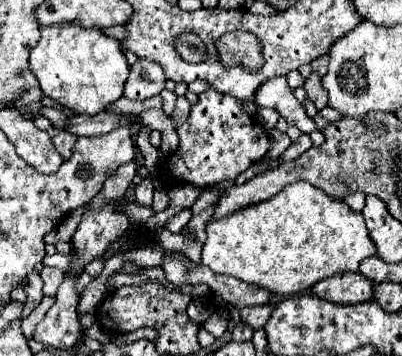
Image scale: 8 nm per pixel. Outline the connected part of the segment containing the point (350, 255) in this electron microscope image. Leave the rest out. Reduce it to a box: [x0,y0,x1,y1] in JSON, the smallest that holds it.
[202,183,376,295]

